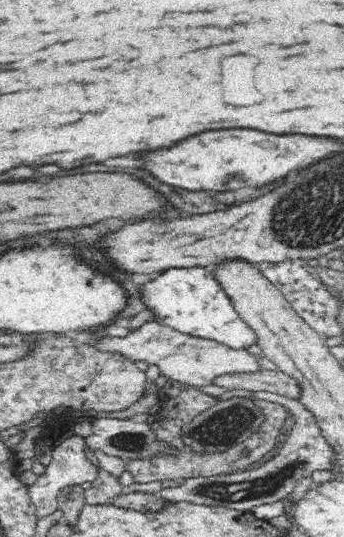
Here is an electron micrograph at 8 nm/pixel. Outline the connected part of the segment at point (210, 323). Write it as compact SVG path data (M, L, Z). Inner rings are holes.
M195 266L159 271L155 278L141 284L138 299L150 309L156 320L179 332L216 340L231 348L245 349L249 344L256 343L255 333L239 318L210 268Z

